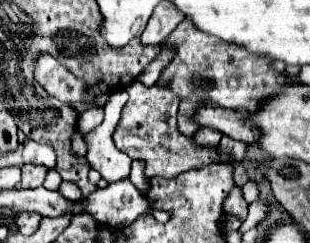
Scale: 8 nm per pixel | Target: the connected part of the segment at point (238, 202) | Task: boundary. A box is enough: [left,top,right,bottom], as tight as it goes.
[225,187,247,223]

